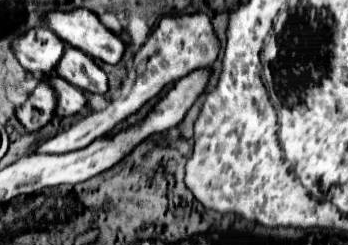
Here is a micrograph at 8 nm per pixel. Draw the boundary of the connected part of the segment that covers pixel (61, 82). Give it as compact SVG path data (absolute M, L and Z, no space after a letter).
M43 75L41 81L47 83L55 91L55 95L57 95L55 113L59 117L71 117L71 115L79 113L85 107L85 103L87 103L85 95L77 87L69 85L65 79L55 77L55 75Z

